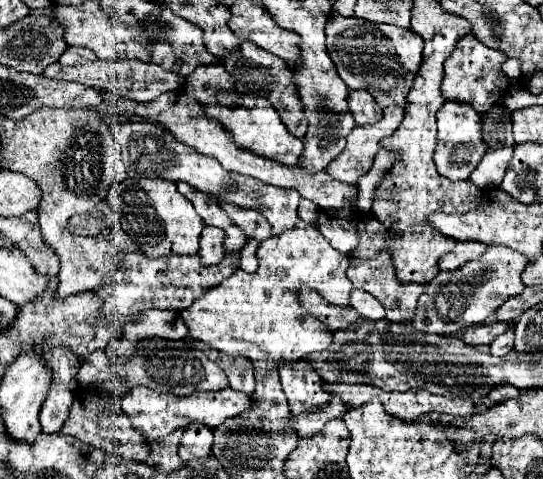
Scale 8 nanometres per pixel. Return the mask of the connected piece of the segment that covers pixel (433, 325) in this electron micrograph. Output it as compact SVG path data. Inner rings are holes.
M488 247L482 259L466 263L466 267L460 267L458 271L450 273L442 271L434 281L430 281L428 289L418 299L418 307L410 325L422 333L450 335L470 325L486 323L486 319L490 319L492 313L508 297L524 289L524 283L520 279L524 267L526 267L524 255L518 255L516 251L506 251L506 247Z

